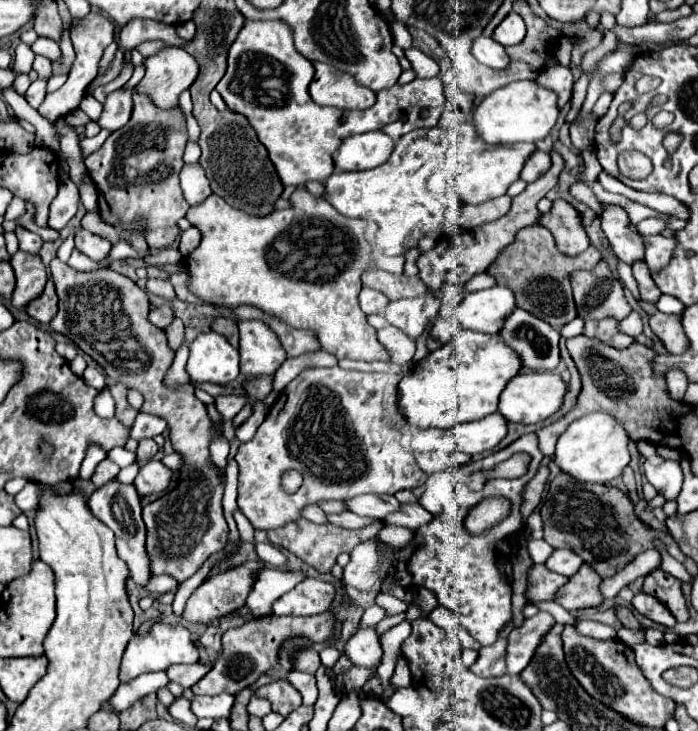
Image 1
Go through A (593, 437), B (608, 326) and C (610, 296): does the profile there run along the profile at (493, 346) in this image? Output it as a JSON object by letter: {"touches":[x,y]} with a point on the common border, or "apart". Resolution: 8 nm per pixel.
{"A":"apart","B":"apart","C":"apart"}

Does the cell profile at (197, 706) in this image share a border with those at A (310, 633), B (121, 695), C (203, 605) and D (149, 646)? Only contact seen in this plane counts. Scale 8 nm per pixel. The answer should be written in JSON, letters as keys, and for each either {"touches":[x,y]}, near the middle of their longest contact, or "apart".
{"A":{"touches":[214,695]},"B":"apart","C":"apart","D":"apart"}

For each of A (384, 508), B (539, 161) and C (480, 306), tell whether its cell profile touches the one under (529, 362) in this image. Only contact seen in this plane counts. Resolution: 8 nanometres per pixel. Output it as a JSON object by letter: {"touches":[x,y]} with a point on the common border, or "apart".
{"A":"apart","B":"apart","C":{"touches":[506,318]}}

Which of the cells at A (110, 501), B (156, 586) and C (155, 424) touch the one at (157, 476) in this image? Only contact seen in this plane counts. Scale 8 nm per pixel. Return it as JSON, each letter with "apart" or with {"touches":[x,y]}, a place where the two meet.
{"A":{"touches":[136,490]},"B":"apart","C":"apart"}

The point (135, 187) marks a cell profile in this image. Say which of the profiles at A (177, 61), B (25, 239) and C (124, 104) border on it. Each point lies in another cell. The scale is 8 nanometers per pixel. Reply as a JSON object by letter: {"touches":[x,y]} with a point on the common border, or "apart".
{"A":{"touches":[153,103]},"B":"apart","C":{"touches":[130,116]}}

